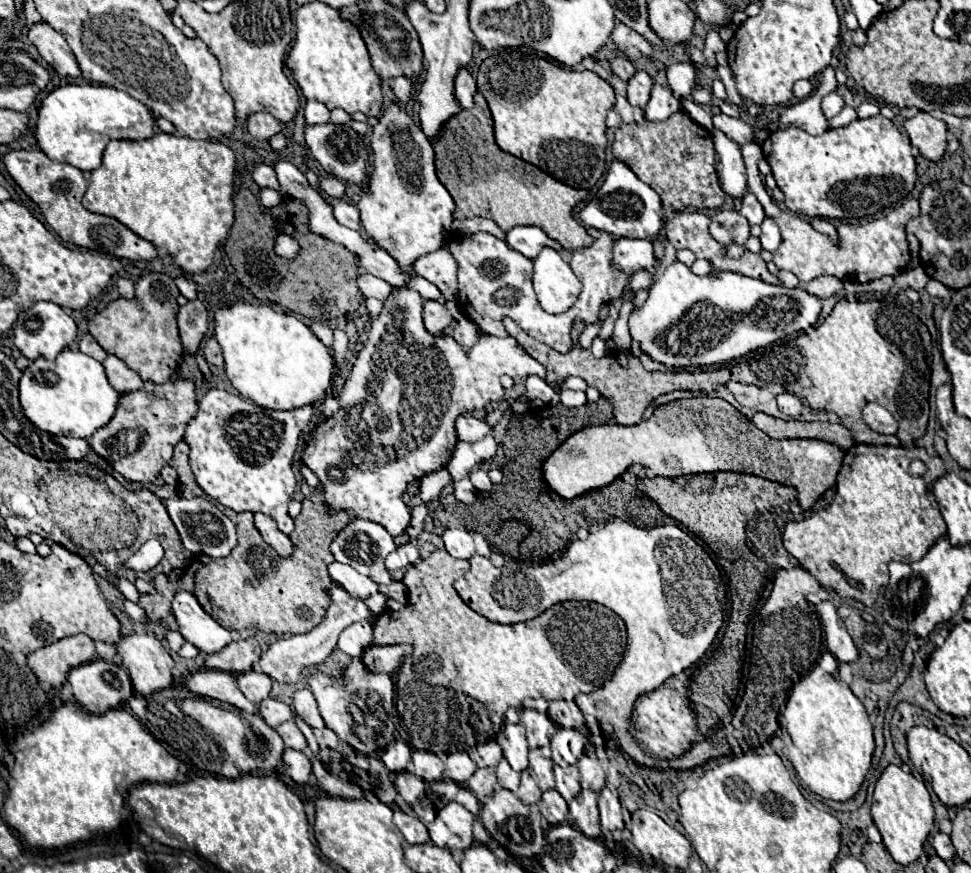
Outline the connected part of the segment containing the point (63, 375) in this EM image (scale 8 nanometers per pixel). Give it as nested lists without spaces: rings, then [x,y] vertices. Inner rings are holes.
[[[67,348],[57,356],[57,360],[49,362],[39,358],[23,370],[19,400],[25,416],[43,432],[89,440],[113,418],[119,392],[109,384],[101,362],[79,350]]]

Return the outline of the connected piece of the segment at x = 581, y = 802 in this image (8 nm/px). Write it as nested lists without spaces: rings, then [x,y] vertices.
[[[581,790],[579,796],[575,796],[569,802],[569,812],[573,816],[575,826],[591,838],[601,836],[601,824],[599,824],[599,810],[597,810],[597,792],[593,790]]]

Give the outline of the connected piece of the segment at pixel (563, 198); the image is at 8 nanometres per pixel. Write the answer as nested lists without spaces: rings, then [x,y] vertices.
[[[481,92],[475,94],[475,108],[461,110],[447,124],[443,124],[439,138],[433,142],[433,148],[435,148],[437,176],[443,182],[443,186],[449,190],[449,194],[453,196],[455,206],[457,206],[455,214],[453,214],[455,218],[459,218],[459,220],[473,218],[473,216],[489,218],[489,220],[497,222],[497,226],[501,230],[511,230],[515,226],[537,226],[549,238],[559,242],[563,246],[563,250],[567,250],[567,252],[587,248],[593,244],[593,236],[589,236],[589,232],[573,218],[573,208],[577,202],[581,202],[587,196],[587,190],[571,188],[571,186],[555,180],[547,172],[539,170],[537,166],[527,164],[527,162],[503,152],[495,142],[493,116],[491,116],[487,100],[483,98]]]

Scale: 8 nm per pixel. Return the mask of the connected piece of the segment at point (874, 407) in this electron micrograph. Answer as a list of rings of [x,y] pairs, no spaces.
[[[867,404],[863,408],[863,420],[871,430],[875,430],[879,434],[895,434],[897,432],[897,420],[879,404]]]

